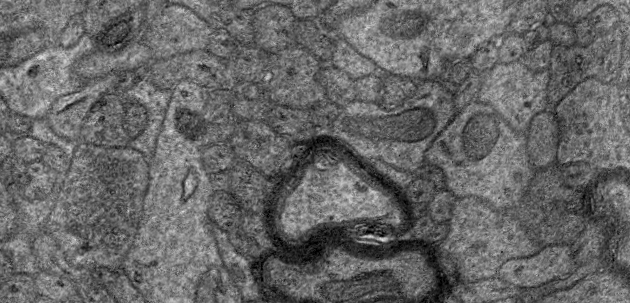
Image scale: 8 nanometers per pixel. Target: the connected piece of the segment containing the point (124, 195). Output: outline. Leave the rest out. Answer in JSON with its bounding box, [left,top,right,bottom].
[45,141,149,271]

